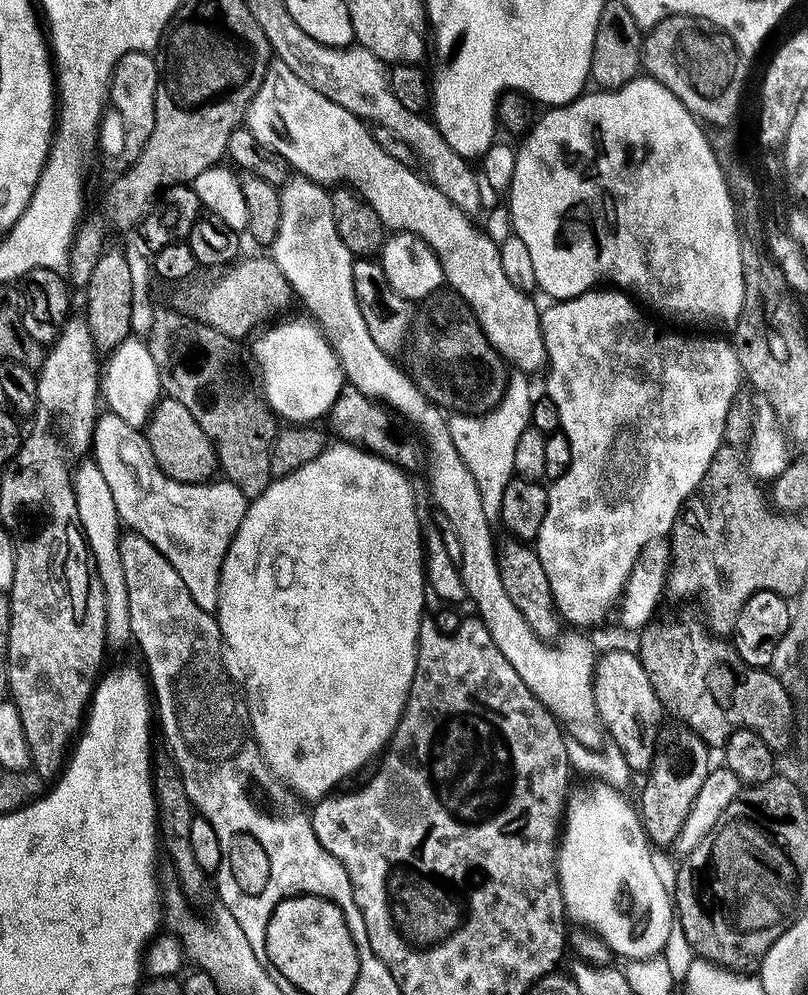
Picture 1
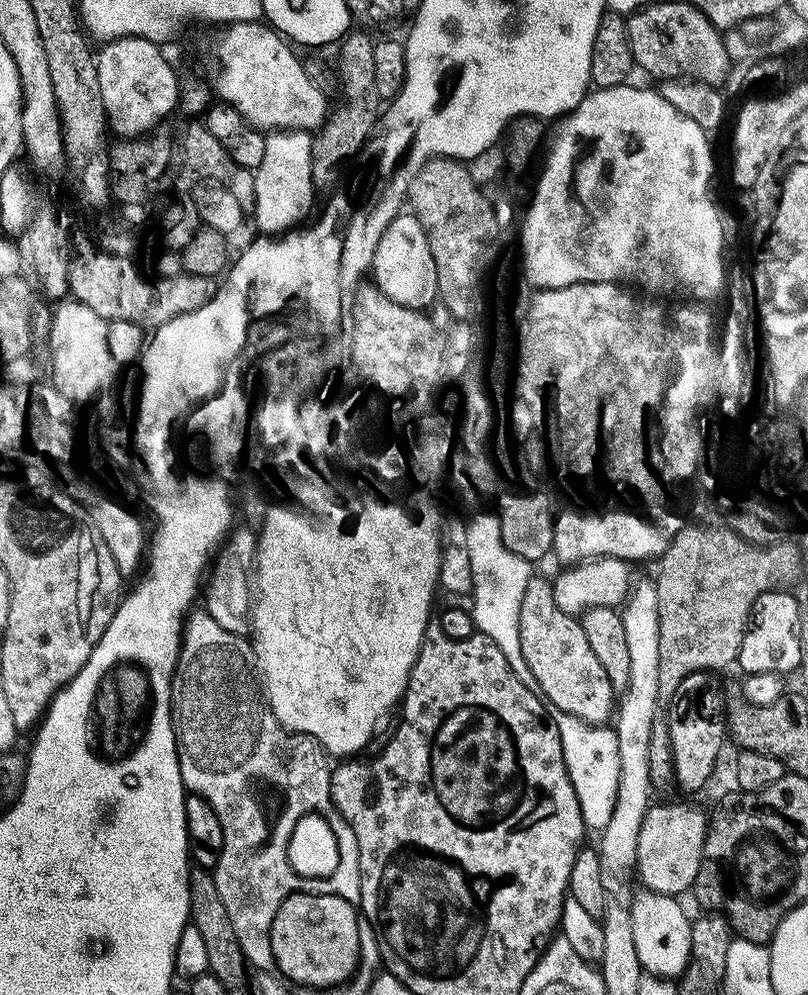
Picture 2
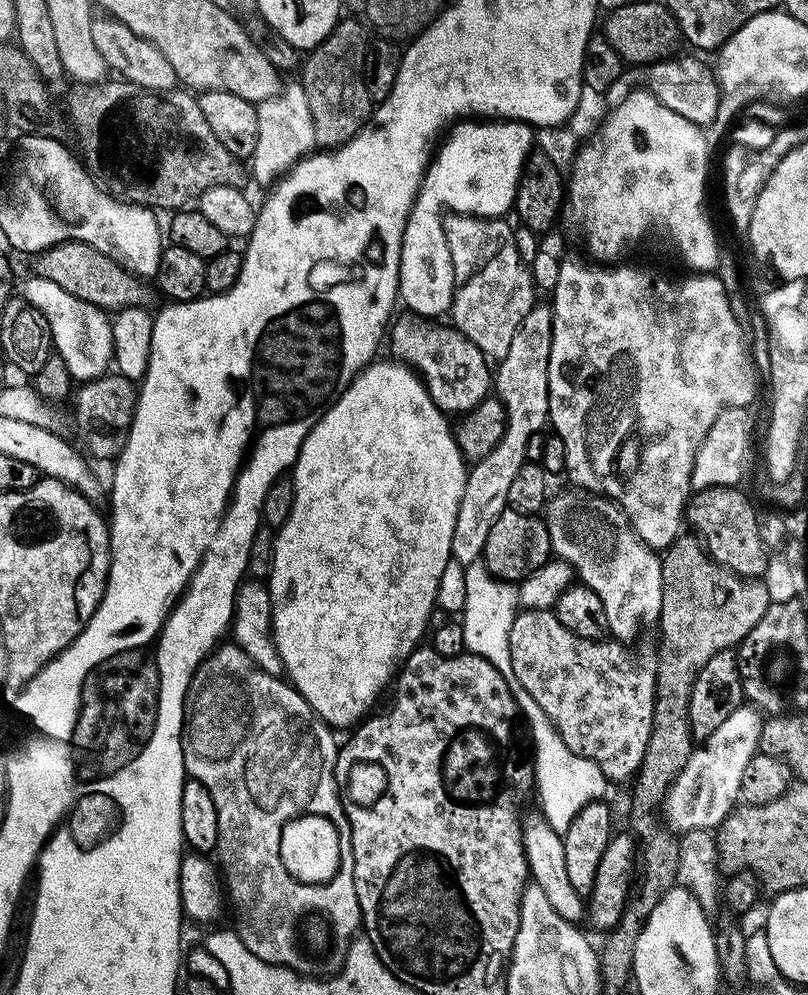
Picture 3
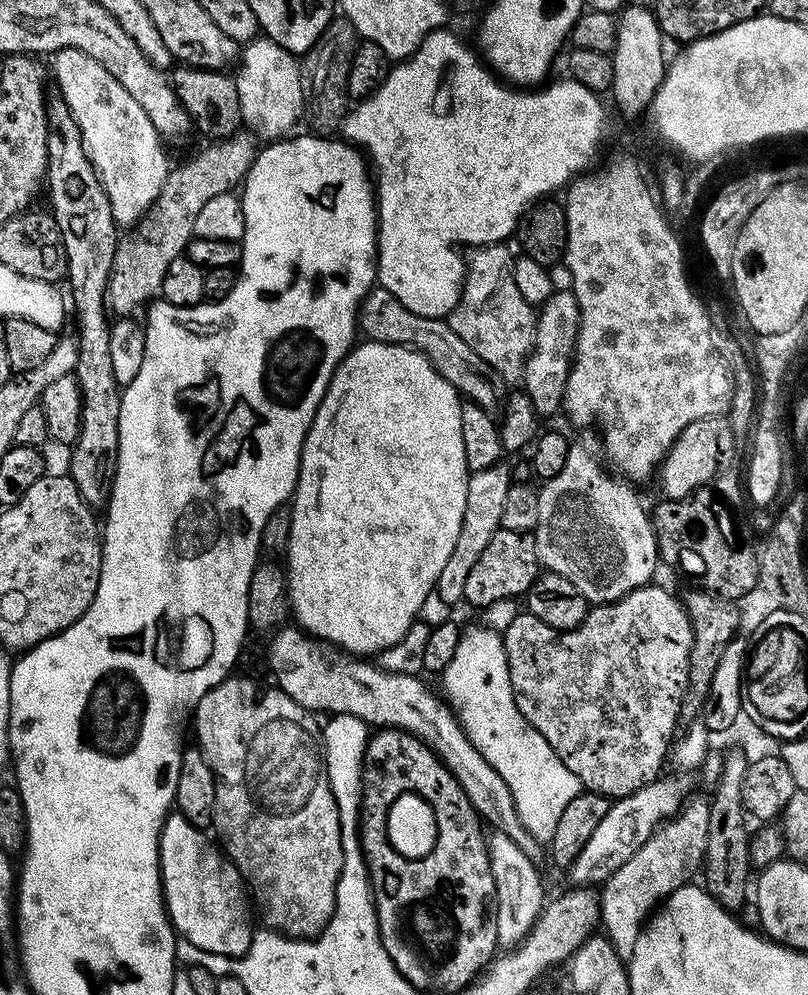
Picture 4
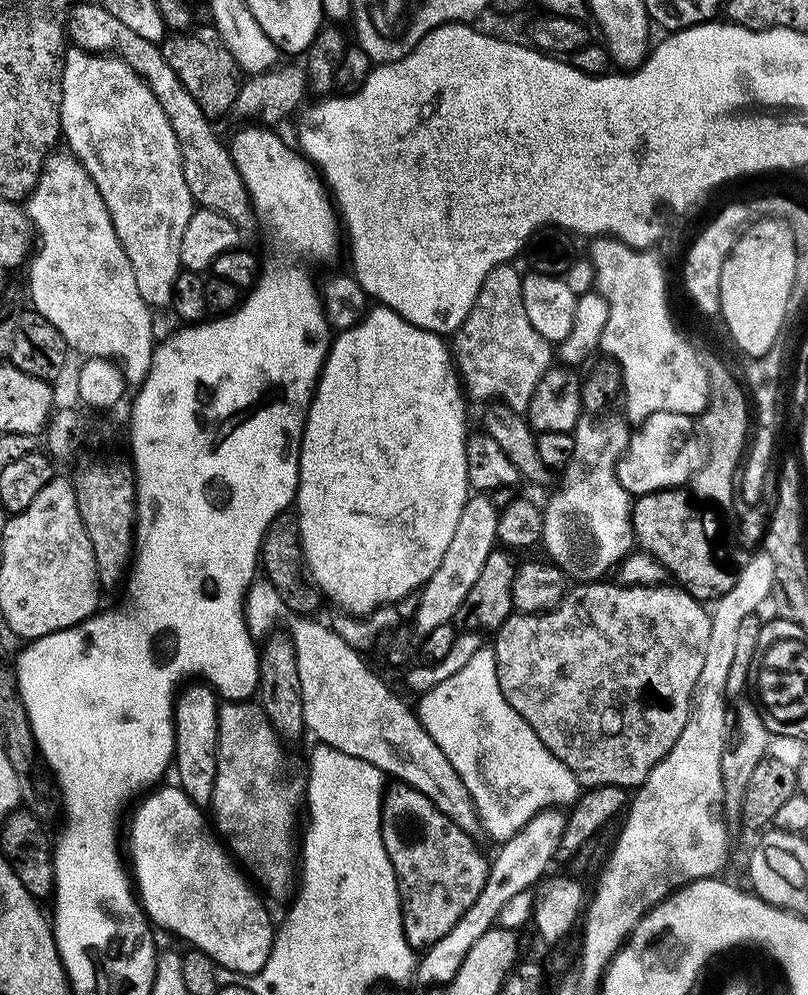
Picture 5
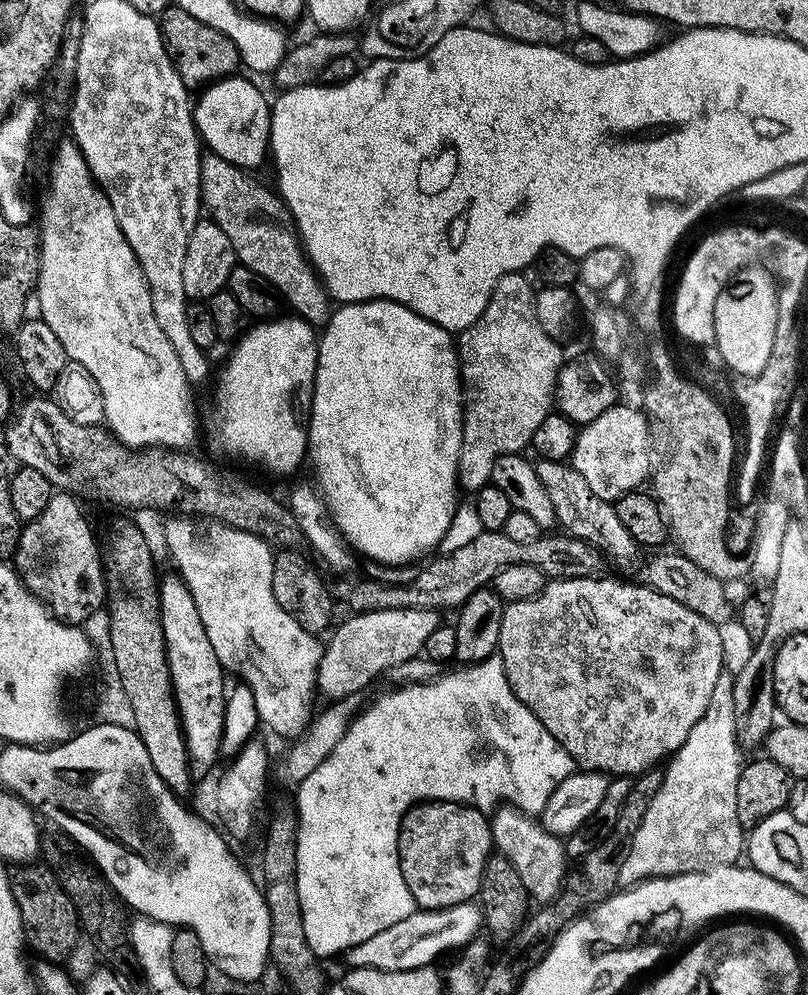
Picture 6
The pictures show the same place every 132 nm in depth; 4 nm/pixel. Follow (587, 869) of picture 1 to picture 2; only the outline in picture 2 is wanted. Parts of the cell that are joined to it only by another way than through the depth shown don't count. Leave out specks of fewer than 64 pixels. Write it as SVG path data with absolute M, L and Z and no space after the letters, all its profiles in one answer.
M640 890L633 900L630 900L632 913L632 933L634 934L634 950L638 950L641 969L645 973L661 978L678 978L684 973L691 958L691 928L693 921L686 918L682 912L680 900L671 896L663 896L656 892Z

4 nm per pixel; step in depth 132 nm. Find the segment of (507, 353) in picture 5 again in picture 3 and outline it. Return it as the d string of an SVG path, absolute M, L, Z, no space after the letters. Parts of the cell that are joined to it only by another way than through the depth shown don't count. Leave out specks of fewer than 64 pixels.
M466 212L443 217L444 237L452 263L451 323L492 362L506 358L514 330L522 326L522 318L530 314L538 300L533 269L518 254L513 225L506 221Z

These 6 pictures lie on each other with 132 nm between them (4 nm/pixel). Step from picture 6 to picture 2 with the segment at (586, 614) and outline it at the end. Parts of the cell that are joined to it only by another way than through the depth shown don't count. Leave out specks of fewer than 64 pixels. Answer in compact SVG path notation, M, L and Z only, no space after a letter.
M539 574L529 579L522 594L522 610L518 610L516 634L518 656L524 659L532 675L531 683L553 709L557 708L557 713L597 726L607 725L613 719L617 693L610 678L606 678L606 670L602 670L602 662L598 662L594 650L590 650L590 642L586 642L579 619L558 610L551 579L543 580Z

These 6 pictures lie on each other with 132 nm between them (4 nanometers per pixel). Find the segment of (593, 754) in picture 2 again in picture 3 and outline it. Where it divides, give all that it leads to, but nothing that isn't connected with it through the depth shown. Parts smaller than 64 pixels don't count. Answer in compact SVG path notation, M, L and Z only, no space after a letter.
M512 684L512 697L515 698L517 709L526 721L526 732L530 737L531 751L534 753L532 771L534 792L537 797L540 795L539 811L543 812L549 826L555 832L563 834L570 822L574 822L574 814L578 814L582 806L605 795L603 792L610 788L609 781L604 779L602 770L594 762L590 762L590 758L574 754L570 746L562 742L550 718L546 718L542 706L538 706L538 702L534 702L534 698L530 698L530 694L526 694L526 690L522 690L520 684Z

